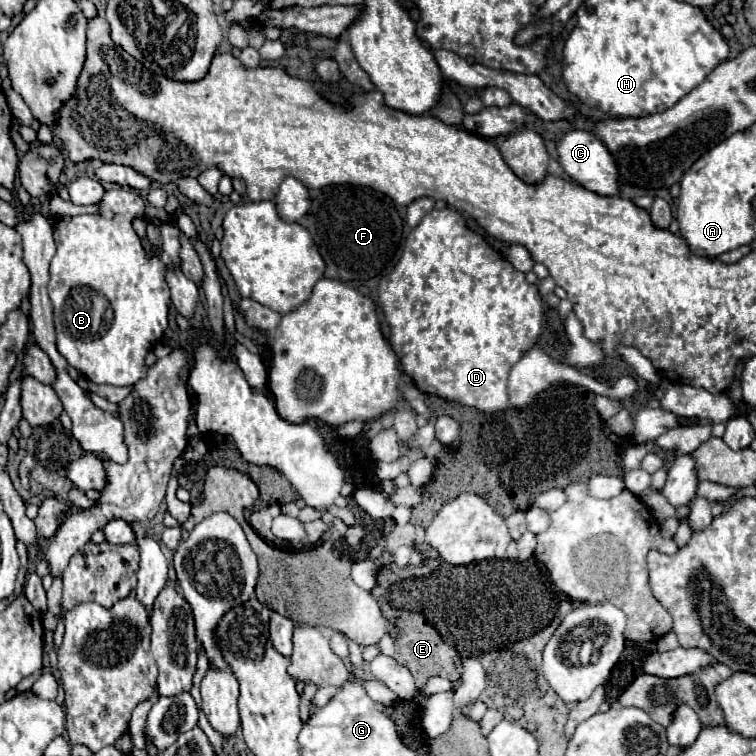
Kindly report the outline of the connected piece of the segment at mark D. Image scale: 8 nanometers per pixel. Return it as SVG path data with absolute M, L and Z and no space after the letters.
M443 208L443 210L431 210L423 220L421 224L407 236L407 242L405 242L405 250L403 250L403 256L399 260L399 264L395 266L395 270L385 276L381 282L379 282L379 288L377 288L377 294L379 294L379 306L385 314L385 320L391 328L391 344L397 352L397 356L401 358L401 364L403 364L403 370L407 376L411 376L411 380L415 382L415 386L419 390L423 390L425 394L433 394L433 396L441 396L445 400L453 400L457 404L463 404L463 406L471 406L471 408L477 408L485 414L491 414L491 412L501 412L509 406L509 396L507 396L507 378L509 378L509 370L513 368L513 364L519 360L519 356L523 356L523 352L527 348L531 348L531 344L535 344L537 336L541 334L539 332L539 314L541 314L541 320L543 320L543 306L541 306L541 296L537 292L537 286L531 286L527 284L525 280L525 274L521 272L515 272L515 268L511 268L511 264L507 260L503 260L479 234L475 234L473 230L469 230L465 226L465 220L463 216L453 210L453 208Z

